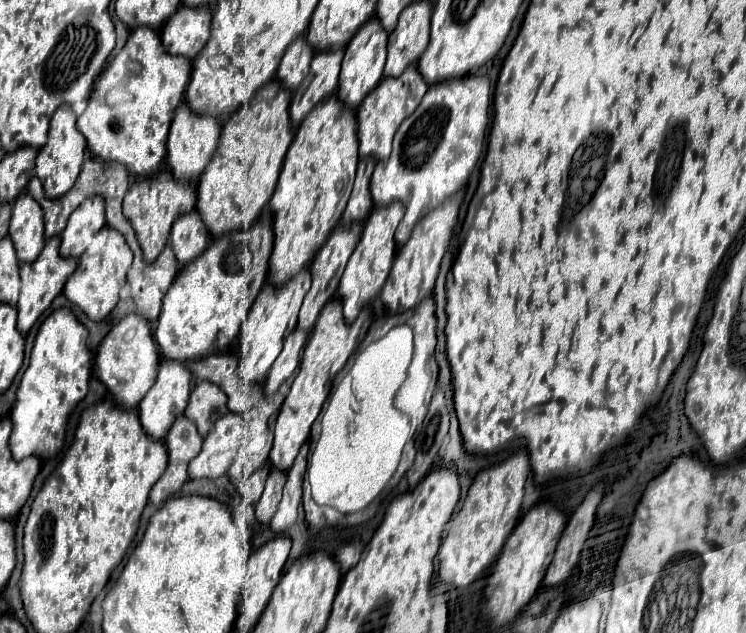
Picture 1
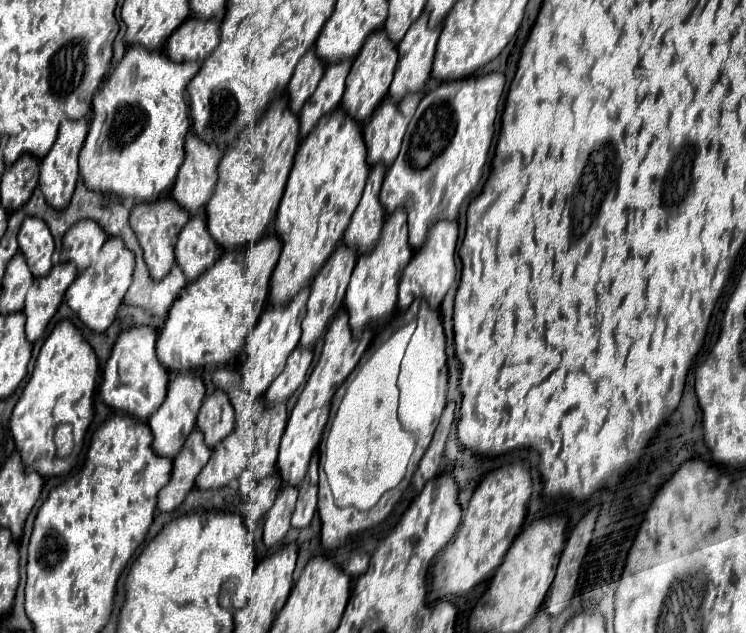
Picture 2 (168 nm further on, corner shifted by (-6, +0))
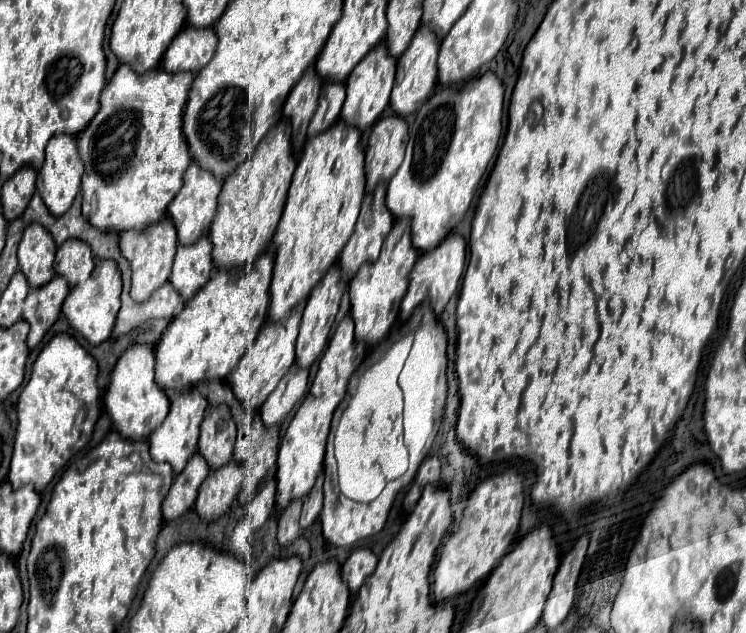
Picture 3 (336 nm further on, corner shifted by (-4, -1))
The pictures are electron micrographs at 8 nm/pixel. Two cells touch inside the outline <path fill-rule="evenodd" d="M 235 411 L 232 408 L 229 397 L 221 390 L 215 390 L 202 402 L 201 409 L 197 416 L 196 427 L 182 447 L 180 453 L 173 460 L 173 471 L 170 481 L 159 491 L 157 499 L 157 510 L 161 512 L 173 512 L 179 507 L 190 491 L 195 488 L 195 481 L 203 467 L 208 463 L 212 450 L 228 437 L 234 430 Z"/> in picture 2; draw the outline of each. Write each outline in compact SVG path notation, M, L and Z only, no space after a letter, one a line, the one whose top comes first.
M215 390L202 402L197 416L197 429L204 435L208 448L220 445L225 437L234 430L235 411L229 397L221 390Z
M195 427L173 460L170 481L158 494L157 510L173 512L183 503L195 488L196 477L208 463L212 450L206 445L202 432Z

